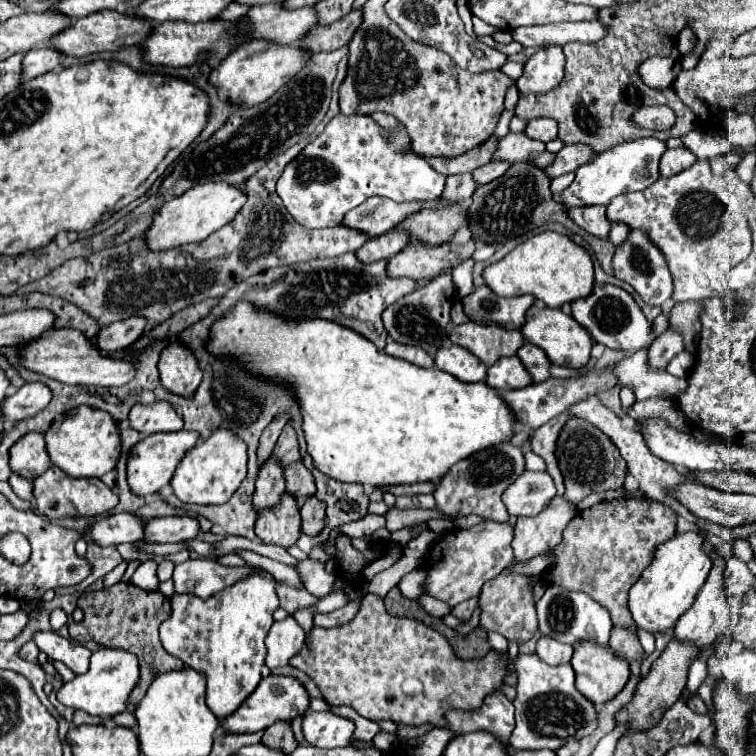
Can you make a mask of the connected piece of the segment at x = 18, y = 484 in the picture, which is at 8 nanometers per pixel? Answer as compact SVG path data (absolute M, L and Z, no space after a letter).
M11 473L11 477L9 477L9 485L11 485L11 489L15 491L15 495L17 495L17 497L21 497L21 499L25 499L25 501L29 501L29 503L33 503L31 481L25 481L25 479L23 479L23 477L19 477L17 473Z

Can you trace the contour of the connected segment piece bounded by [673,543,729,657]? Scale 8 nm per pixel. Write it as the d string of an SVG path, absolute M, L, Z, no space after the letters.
M707 543L705 547L711 551L713 569L711 569L711 573L707 577L707 583L697 593L693 605L687 609L687 613L683 613L679 617L679 621L675 623L675 629L673 629L673 639L675 641L687 641L687 643L693 643L693 645L699 647L697 657L701 657L703 649L707 645L711 645L715 641L715 637L729 625L729 607L727 607L727 601L725 601L725 593L723 593L723 567L725 567L725 561L713 551L711 543Z

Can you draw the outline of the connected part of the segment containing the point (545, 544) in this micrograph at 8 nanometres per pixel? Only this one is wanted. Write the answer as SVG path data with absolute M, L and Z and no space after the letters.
M555 497L545 511L535 517L519 517L513 537L515 563L529 561L537 555L553 551L563 537L563 529L577 515L577 507L563 497Z

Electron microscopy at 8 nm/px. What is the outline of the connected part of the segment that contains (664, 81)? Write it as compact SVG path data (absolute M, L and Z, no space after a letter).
M673 49L671 55L667 57L649 57L637 67L641 81L647 87L659 89L659 91L671 87L679 71L681 71L681 55L677 49Z

